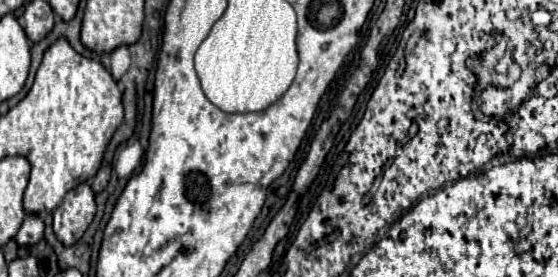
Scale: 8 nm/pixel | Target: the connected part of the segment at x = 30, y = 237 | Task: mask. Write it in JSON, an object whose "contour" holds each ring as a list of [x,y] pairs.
{"contour":[[[26,215],[20,231],[16,233],[16,241],[20,247],[32,247],[44,237],[44,223],[36,215]]]}

